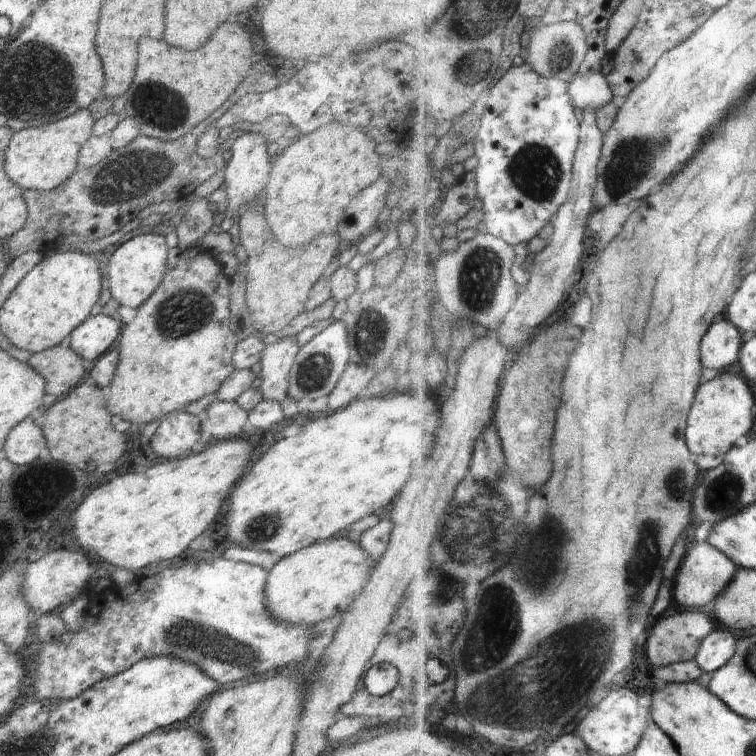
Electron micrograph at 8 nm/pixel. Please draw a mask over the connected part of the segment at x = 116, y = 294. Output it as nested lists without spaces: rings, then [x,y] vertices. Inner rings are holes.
[[[140,233],[136,237],[124,242],[118,246],[117,250],[107,260],[108,275],[107,280],[104,281],[108,290],[110,290],[112,301],[117,301],[121,306],[128,306],[129,308],[138,308],[151,294],[160,286],[165,273],[168,271],[166,266],[166,257],[168,252],[166,240],[162,235],[153,233]]]

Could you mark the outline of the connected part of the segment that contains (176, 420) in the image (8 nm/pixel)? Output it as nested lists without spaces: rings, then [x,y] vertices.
[[[176,411],[159,421],[156,432],[151,436],[150,446],[156,459],[182,458],[192,453],[192,446],[204,435],[201,422],[194,414]]]

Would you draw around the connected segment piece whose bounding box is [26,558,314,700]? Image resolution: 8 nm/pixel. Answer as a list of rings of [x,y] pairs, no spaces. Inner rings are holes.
[[[216,559],[213,562],[197,562],[189,561],[180,568],[164,569],[158,572],[156,576],[152,578],[137,578],[134,579],[132,584],[128,584],[126,588],[120,588],[114,586],[100,592],[100,594],[92,595],[87,607],[84,610],[82,616],[82,628],[78,631],[70,632],[70,628],[66,626],[66,622],[62,620],[62,613],[58,610],[44,613],[38,618],[32,626],[36,626],[36,634],[34,634],[34,644],[30,646],[26,651],[30,655],[29,667],[29,684],[28,691],[32,692],[36,699],[60,699],[60,700],[74,700],[78,698],[84,690],[94,686],[97,682],[100,682],[105,678],[112,678],[116,674],[120,674],[122,671],[128,670],[131,666],[134,666],[137,662],[144,659],[154,658],[156,656],[170,656],[172,658],[178,658],[178,660],[184,660],[184,662],[190,662],[192,666],[198,666],[200,670],[210,680],[214,680],[218,685],[222,687],[232,686],[233,684],[240,684],[245,679],[250,679],[256,674],[266,674],[273,670],[290,669],[295,667],[296,664],[305,660],[310,656],[308,639],[312,635],[314,626],[304,626],[304,624],[298,624],[298,626],[286,626],[286,624],[280,624],[276,622],[274,618],[270,618],[270,614],[266,612],[266,594],[264,594],[264,588],[266,588],[266,580],[268,580],[268,571],[259,565],[253,565],[250,563],[236,562],[230,559]]]

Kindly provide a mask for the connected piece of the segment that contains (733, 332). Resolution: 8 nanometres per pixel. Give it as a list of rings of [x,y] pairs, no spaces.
[[[716,322],[714,330],[706,336],[706,342],[702,346],[704,350],[704,366],[724,370],[738,362],[740,350],[742,350],[742,334],[740,330],[728,322]]]

